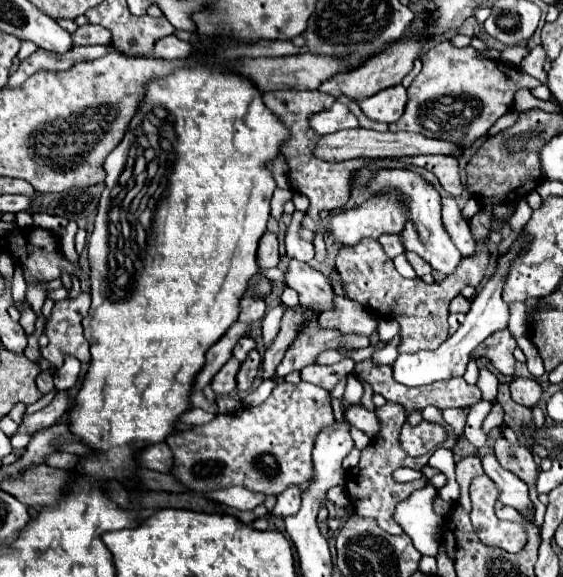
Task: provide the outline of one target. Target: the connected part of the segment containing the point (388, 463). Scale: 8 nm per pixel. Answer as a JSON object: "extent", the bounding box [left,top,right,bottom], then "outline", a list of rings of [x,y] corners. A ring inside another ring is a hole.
{"extent":[345,401,431,535],"outline":[[[387,401],[383,407],[375,409],[375,415],[377,415],[377,419],[381,423],[381,431],[377,433],[377,437],[365,449],[361,449],[359,465],[353,467],[353,469],[347,469],[347,473],[345,473],[345,489],[347,489],[347,495],[349,495],[349,501],[353,505],[355,515],[359,515],[359,517],[375,517],[379,521],[379,525],[387,533],[399,535],[399,533],[403,533],[403,529],[393,519],[395,505],[399,501],[403,501],[403,497],[409,497],[415,489],[421,489],[421,485],[425,485],[425,481],[419,479],[419,481],[409,481],[409,483],[397,483],[393,479],[393,471],[397,467],[423,469],[423,465],[427,465],[431,453],[425,453],[421,457],[409,457],[399,447],[399,431],[401,431],[401,427],[405,423],[405,407],[403,405]]]}

